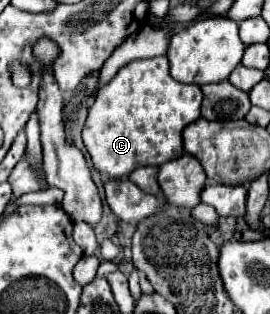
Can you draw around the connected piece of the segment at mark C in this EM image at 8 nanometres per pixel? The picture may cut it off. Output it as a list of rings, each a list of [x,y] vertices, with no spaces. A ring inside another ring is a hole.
[[[166,56],[126,64],[88,110],[82,140],[94,168],[106,178],[124,178],[138,166],[160,166],[182,156],[182,130],[200,118],[200,104],[200,86],[176,82],[168,72]]]

